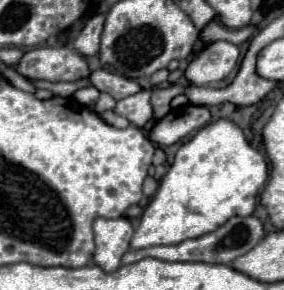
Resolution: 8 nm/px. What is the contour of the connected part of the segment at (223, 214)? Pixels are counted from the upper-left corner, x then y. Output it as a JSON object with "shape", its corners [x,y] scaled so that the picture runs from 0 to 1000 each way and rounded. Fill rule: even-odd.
{"shape":[[[796,410],[754,417],[620,521],[599,590],[500,734],[458,852],[620,845],[754,797],[824,741],[873,748],[894,728],[901,672],[937,617],[944,569],[930,541],[880,507],[852,445]]]}

